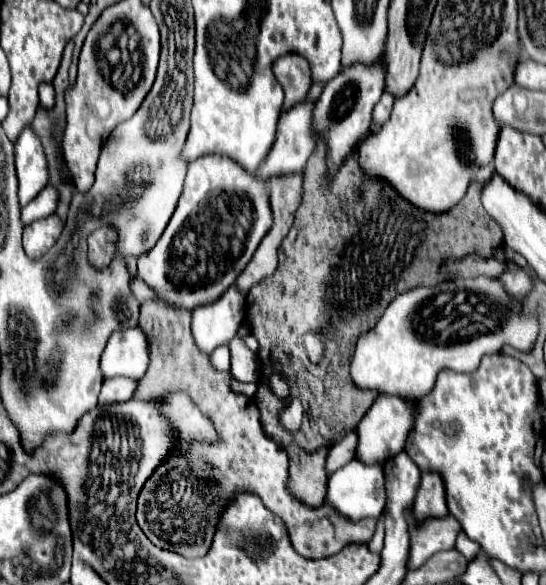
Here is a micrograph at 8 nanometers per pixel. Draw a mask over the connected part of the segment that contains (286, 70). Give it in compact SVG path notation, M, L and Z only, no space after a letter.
M290 53L290 55L278 57L272 65L272 71L286 93L282 111L288 111L296 103L300 103L304 99L304 95L308 93L308 89L312 85L310 67L302 67L302 57L296 53Z

